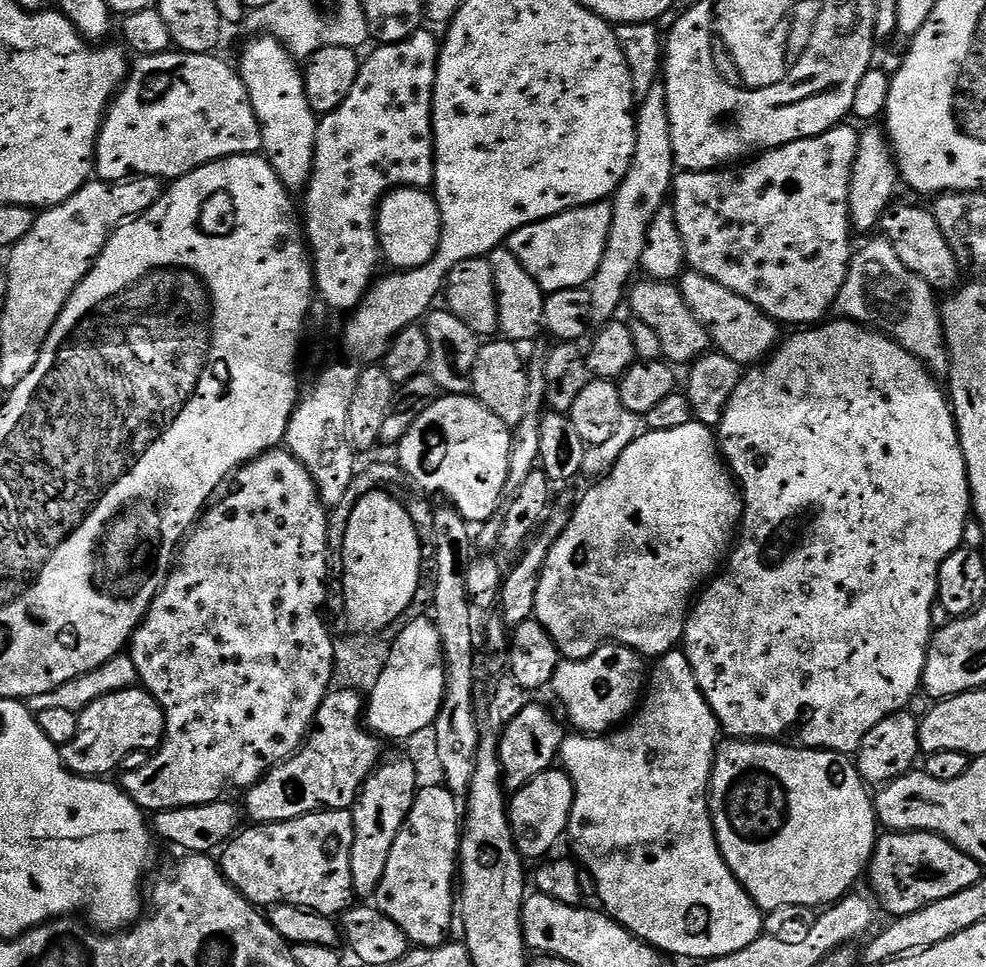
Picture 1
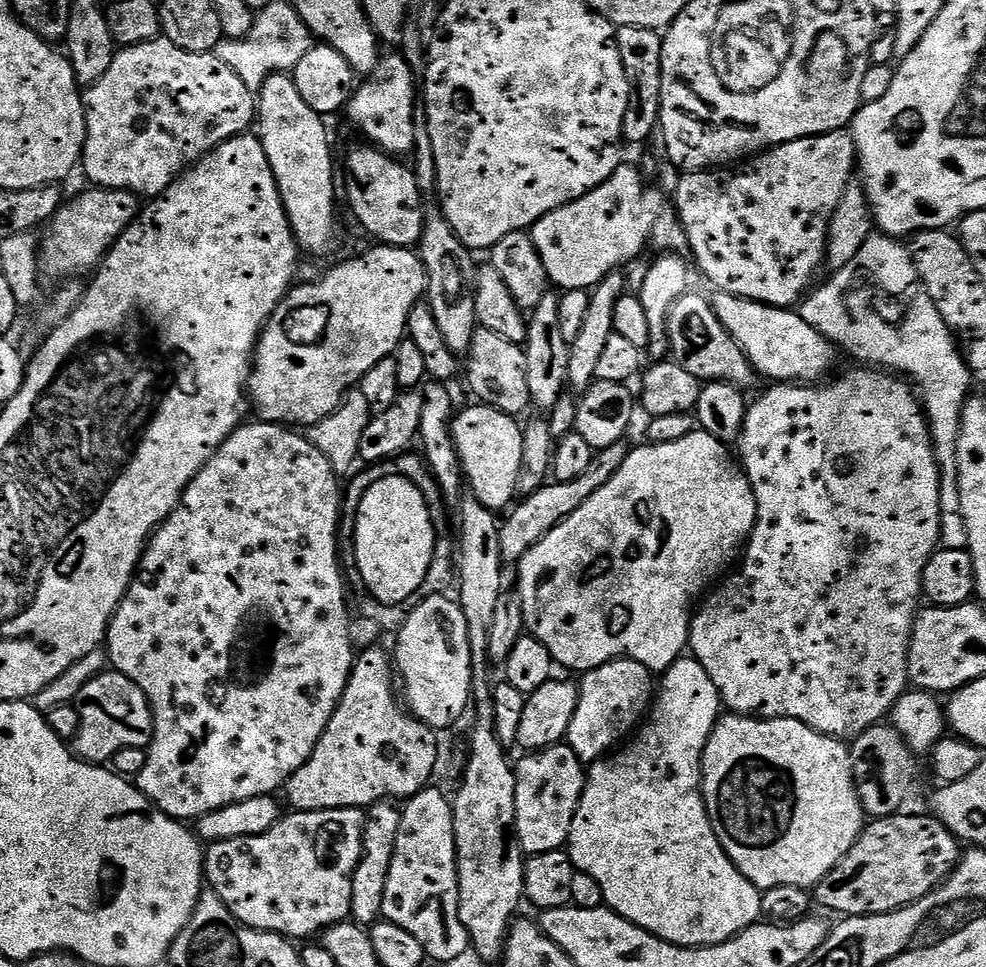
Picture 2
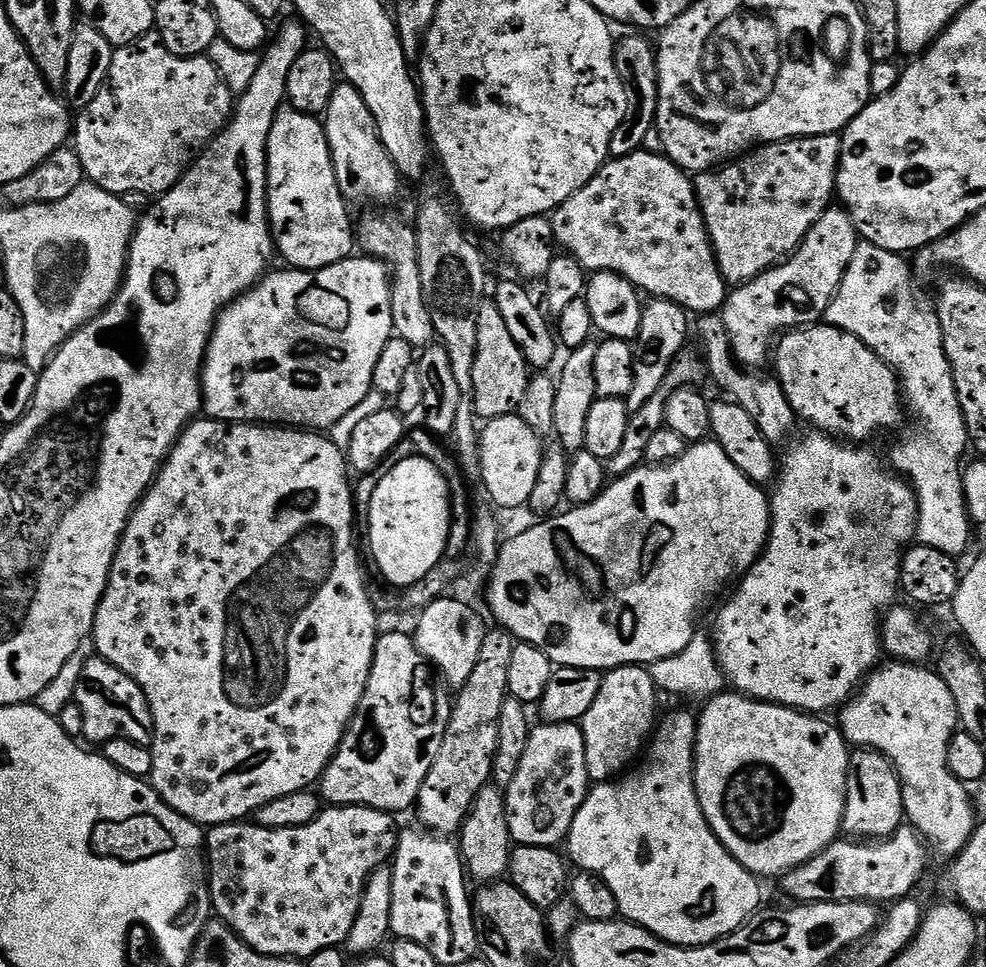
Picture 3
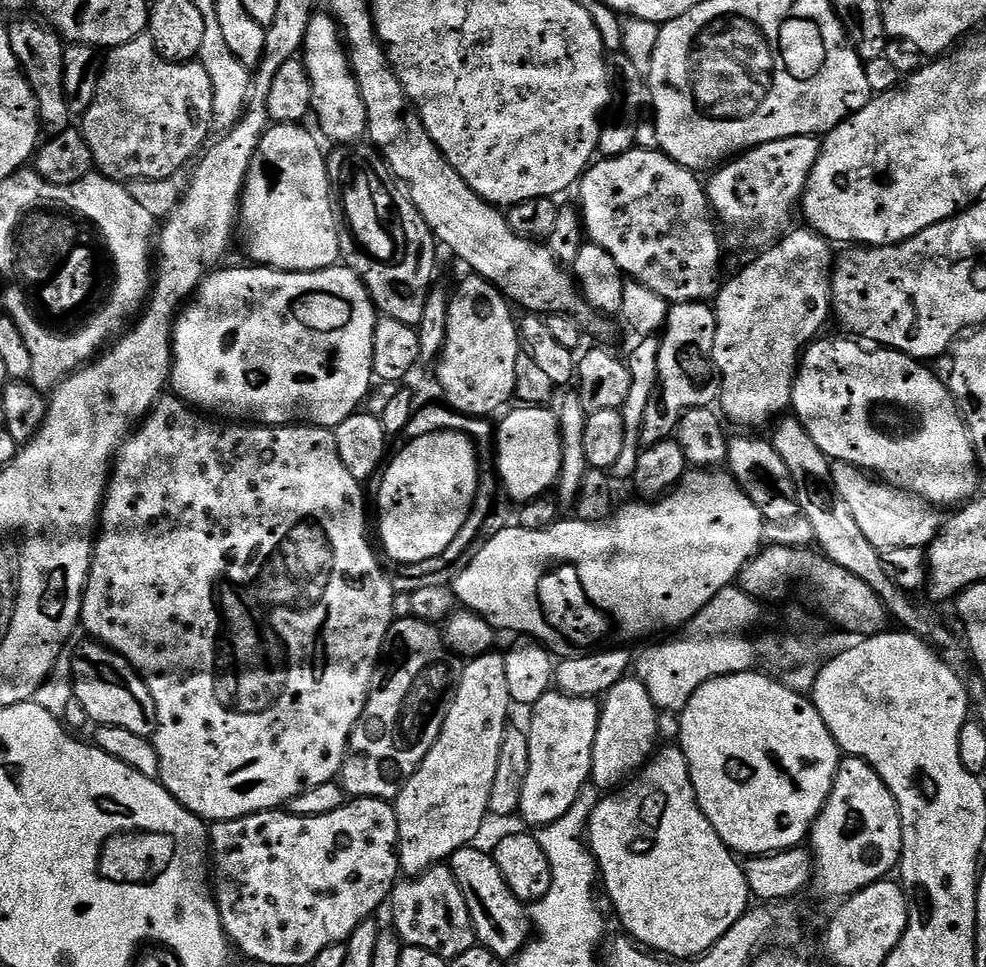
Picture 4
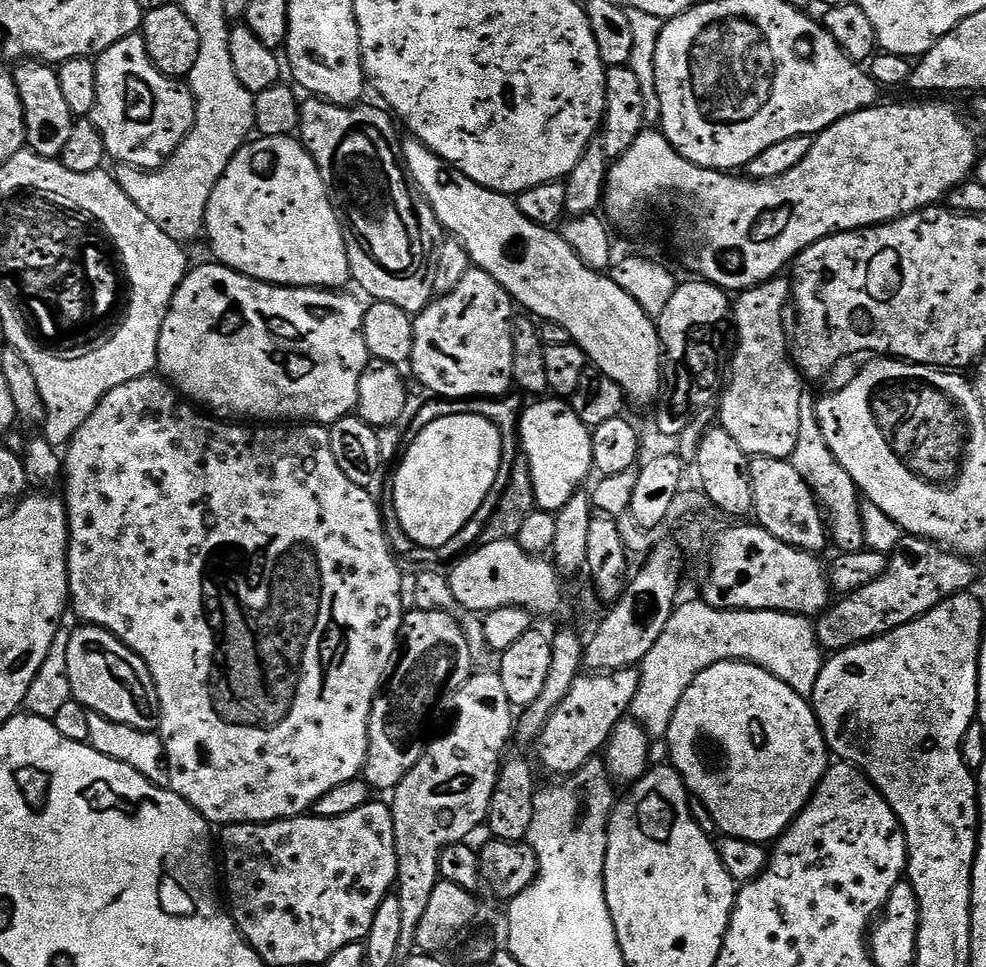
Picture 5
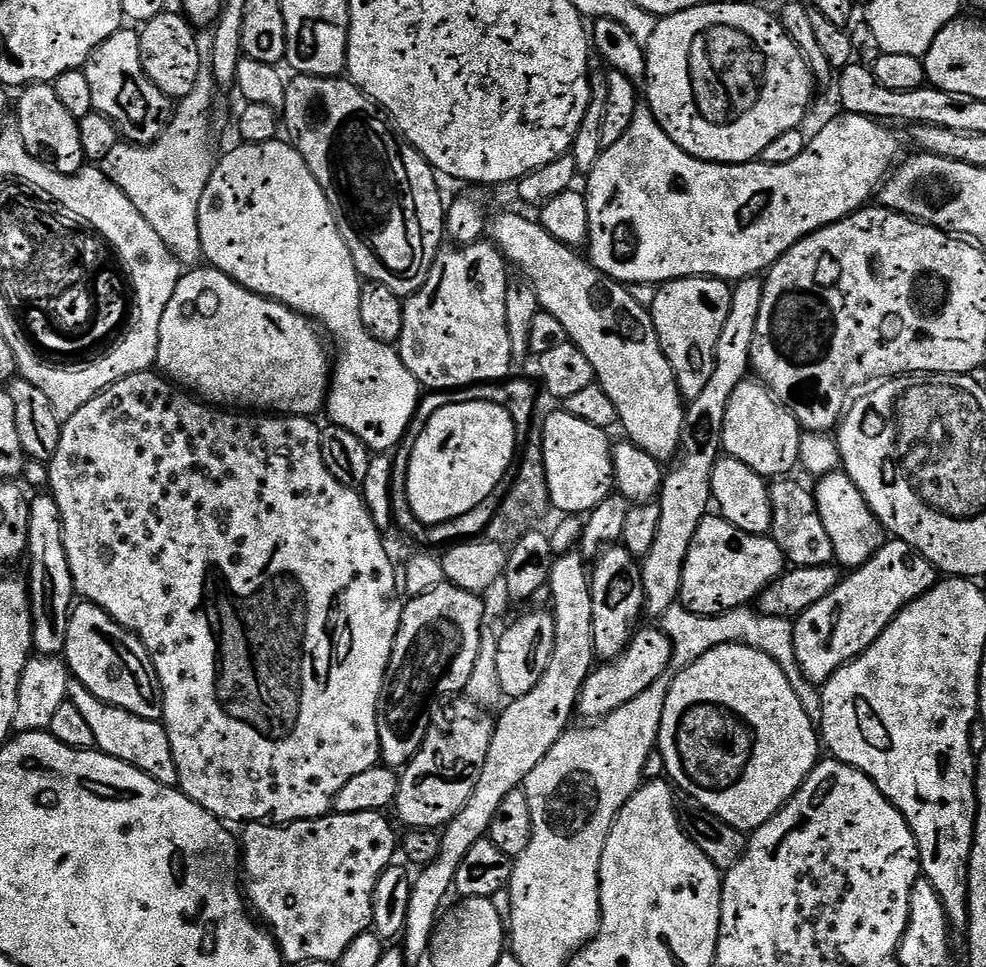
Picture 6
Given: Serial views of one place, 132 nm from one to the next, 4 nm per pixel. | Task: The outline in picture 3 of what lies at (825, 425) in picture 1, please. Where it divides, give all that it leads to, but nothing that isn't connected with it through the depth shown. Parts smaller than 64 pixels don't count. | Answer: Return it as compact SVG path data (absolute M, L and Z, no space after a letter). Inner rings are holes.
M808 430L808 433L800 441L798 440L787 449L789 452L782 456L778 464L778 479L771 489L773 492L770 492L768 543L764 545L764 551L761 552L759 560L744 573L737 583L741 584L737 586L736 593L729 598L728 605L717 614L714 647L716 661L724 672L725 681L741 696L751 696L753 700L764 700L767 704L781 704L787 708L795 708L798 712L828 714L824 712L830 711L831 708L833 710L843 708L852 699L860 685L867 680L869 672L881 663L882 617L897 603L896 592L898 596L902 549L916 540L918 502L911 483L893 471L885 461L884 465L868 449L871 447L849 446L819 430Z

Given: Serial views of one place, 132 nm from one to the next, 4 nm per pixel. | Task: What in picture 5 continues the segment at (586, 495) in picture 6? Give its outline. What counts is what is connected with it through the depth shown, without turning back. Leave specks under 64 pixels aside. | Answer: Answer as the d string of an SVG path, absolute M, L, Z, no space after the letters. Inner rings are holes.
M540 398L521 411L520 448L530 466L536 506L541 512L560 512L562 506L566 506L566 502L570 502L570 498L585 487L584 479L593 475L591 431L582 418L574 414L567 399Z

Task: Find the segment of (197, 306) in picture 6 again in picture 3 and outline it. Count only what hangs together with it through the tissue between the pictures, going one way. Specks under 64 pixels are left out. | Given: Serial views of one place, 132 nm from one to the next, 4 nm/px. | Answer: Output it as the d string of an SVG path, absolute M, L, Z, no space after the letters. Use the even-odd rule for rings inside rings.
M356 254L347 260L340 260L316 272L302 272L299 270L284 270L288 272L269 271L248 292L243 292L238 299L225 306L223 312L216 317L216 326L212 329L212 336L208 339L208 352L204 355L204 367L200 373L200 387L202 389L202 408L213 420L227 420L233 424L259 422L264 426L291 426L304 430L330 430L338 418L342 418L366 394L373 391L372 379L374 366L378 366L378 358L386 342L391 340L392 315L390 314L390 294L392 282L390 269L380 260L373 260L367 254Z

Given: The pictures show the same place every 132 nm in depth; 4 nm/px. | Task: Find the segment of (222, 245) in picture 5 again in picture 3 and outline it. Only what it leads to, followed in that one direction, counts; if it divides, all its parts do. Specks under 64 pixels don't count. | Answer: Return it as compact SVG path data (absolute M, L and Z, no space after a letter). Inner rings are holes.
M288 106L274 118L274 126L270 130L268 139L268 223L272 226L272 238L277 253L284 255L285 265L302 272L316 272L319 268L325 268L331 264L337 264L340 260L347 260L353 255L354 249L354 220L348 217L349 201L344 199L340 188L336 185L334 174L334 162L328 149L328 135L324 133L323 123L317 117L307 116L304 112L298 112L295 108Z

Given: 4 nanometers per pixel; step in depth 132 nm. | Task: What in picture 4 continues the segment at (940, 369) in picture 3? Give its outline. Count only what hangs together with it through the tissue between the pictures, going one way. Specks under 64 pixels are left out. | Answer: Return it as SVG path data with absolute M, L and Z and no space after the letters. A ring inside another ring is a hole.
M841 460L832 461L834 486L838 490L838 498L846 502L854 522L858 522L862 534L866 534L866 542L881 550L914 546L927 549L935 540L942 527L942 519L935 507L919 496L884 483L883 479L869 474L862 468L855 468Z

